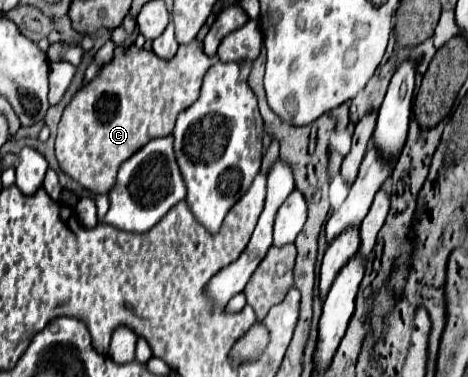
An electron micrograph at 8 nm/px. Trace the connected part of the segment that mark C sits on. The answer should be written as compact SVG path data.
M198 41L180 45L170 61L162 61L154 51L138 49L136 43L116 45L112 61L72 95L62 113L56 135L60 169L84 189L108 193L122 161L146 141L172 133L176 115L198 99L202 77L214 63L216 57L204 55Z

